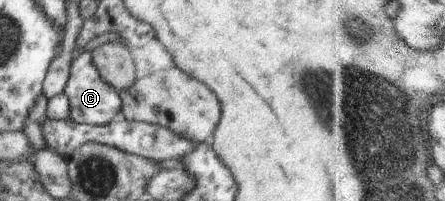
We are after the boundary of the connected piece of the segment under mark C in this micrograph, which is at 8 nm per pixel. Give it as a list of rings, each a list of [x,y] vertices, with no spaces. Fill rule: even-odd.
[[[89,50],[81,51],[71,62],[69,79],[64,94],[70,101],[70,119],[80,124],[94,126],[108,124],[120,117],[122,99],[118,91],[105,83],[92,62],[92,53]]]

